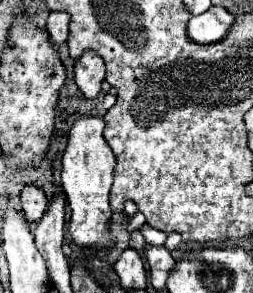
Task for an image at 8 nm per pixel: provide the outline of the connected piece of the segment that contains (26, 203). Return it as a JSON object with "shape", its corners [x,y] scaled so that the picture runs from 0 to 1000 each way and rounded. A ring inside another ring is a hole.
{"shape":[[[99,628],[83,648],[83,710],[99,724],[99,744],[115,744],[115,758],[162,751],[170,724],[186,717],[178,655],[138,628]]]}

